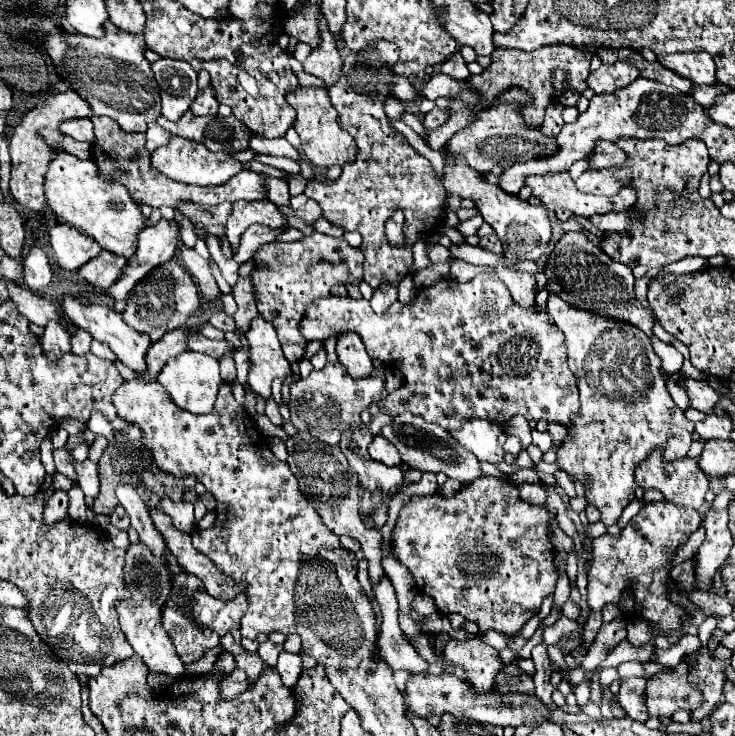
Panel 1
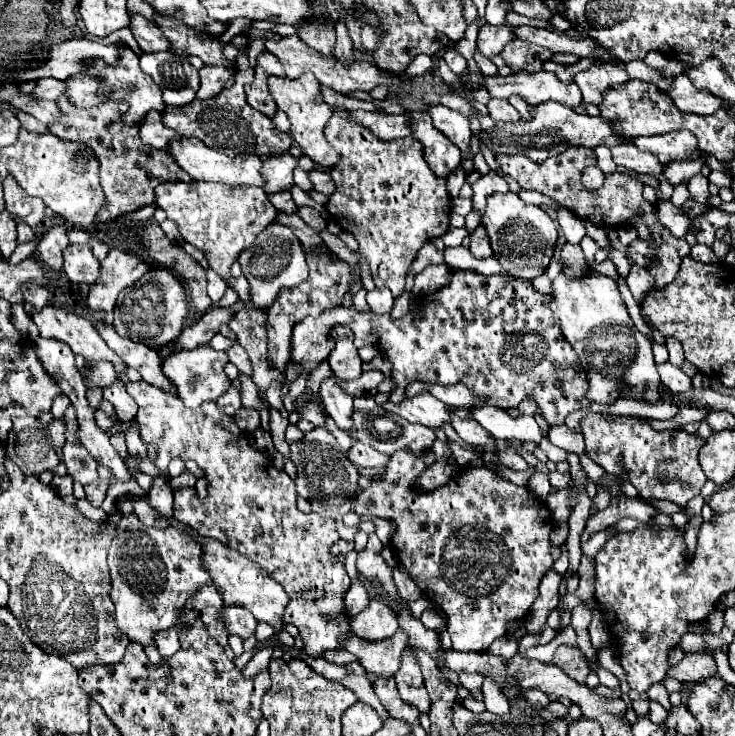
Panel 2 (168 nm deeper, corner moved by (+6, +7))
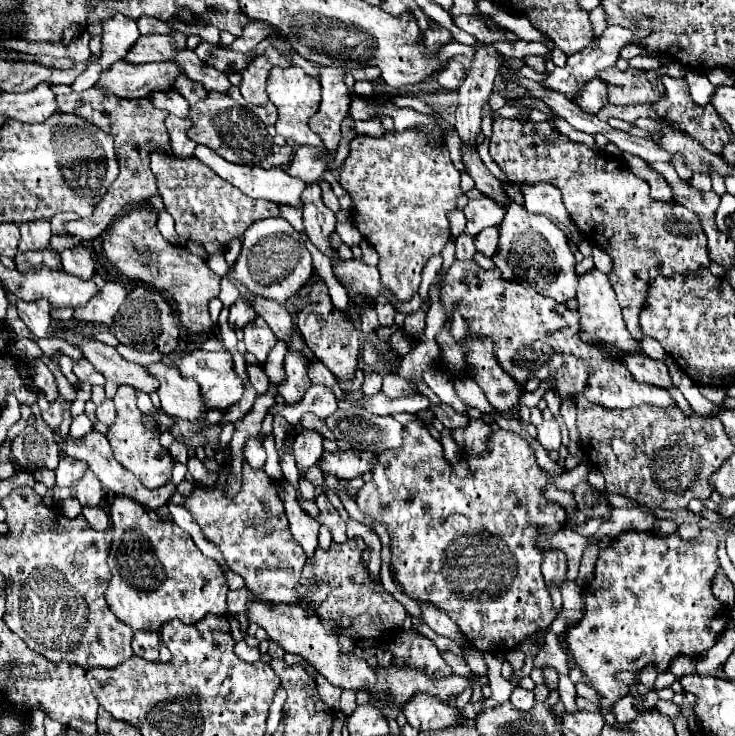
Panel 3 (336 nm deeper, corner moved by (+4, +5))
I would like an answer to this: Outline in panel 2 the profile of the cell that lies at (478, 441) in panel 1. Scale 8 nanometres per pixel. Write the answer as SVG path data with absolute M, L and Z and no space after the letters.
M418 394L414 398L402 400L400 404L386 402L386 404L382 404L382 408L386 412L402 416L408 422L418 422L428 428L438 428L438 426L442 426L442 422L450 422L450 412L454 412L462 418L468 418L466 408L446 406L440 400L436 400L432 394Z

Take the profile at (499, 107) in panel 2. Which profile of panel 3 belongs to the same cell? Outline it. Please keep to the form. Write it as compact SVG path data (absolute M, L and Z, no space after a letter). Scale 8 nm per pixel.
M496 116L490 138L490 156L512 184L536 186L550 182L552 186L558 186L564 206L582 236L610 254L614 264L610 282L622 306L628 332L636 340L642 340L644 336L638 316L646 304L648 280L708 266L706 234L694 212L680 204L672 206L670 202L652 200L648 196L648 182L636 178L618 158L608 156L606 152L592 152L586 144L570 142L548 122L532 124Z

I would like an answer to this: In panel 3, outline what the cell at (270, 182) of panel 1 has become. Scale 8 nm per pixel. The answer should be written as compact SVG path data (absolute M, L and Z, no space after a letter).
M282 204L280 206L280 216L286 218L298 232L304 230L304 226L302 226L302 210L300 208L288 208L288 204Z

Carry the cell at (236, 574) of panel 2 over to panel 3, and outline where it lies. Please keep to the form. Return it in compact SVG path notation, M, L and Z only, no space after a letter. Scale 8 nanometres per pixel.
M254 596L248 602L246 616L248 616L248 622L254 622L260 628L266 630L268 640L278 642L286 652L300 654L330 684L342 686L346 690L350 690L350 688L370 690L370 692L374 692L378 696L386 696L390 692L390 696L384 700L384 704L398 704L398 706L402 706L416 692L430 692L436 698L446 700L448 696L458 696L464 688L470 686L470 682L466 678L460 678L460 676L432 680L432 678L428 678L428 676L424 676L424 674L420 674L416 670L410 670L410 668L394 668L394 666L390 666L390 670L384 670L384 668L372 670L366 664L366 660L356 660L352 654L340 656L338 636L336 634L332 634L332 636L326 634L326 630L320 626L320 622L316 620L316 616L306 618L306 610L300 604L268 604L268 602L258 600L258 596Z

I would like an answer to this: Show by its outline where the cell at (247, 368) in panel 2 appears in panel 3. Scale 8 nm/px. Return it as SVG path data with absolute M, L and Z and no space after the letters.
M248 364L248 378L252 382L252 386L256 388L256 392L264 392L268 388L268 376L264 374L264 370L256 364Z

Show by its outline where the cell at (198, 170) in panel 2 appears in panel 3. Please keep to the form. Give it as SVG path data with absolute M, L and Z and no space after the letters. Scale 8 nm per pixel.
M198 146L194 152L196 160L204 160L204 164L208 164L218 176L222 176L226 182L234 184L236 188L240 188L246 196L250 198L262 198L262 200L272 200L278 204L290 204L290 206L302 206L300 202L300 194L306 188L302 180L296 180L292 176L288 176L284 172L284 168L262 168L262 166L246 166L246 164L232 164L228 160L224 160L222 156L216 156L216 152L212 152L210 148Z

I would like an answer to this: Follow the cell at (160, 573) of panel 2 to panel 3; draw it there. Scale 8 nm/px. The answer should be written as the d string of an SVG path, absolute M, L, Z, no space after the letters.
M126 496L112 502L110 520L114 526L108 556L112 580L106 602L120 622L134 630L152 630L174 618L196 624L206 614L226 614L228 584L220 566L204 556L182 528L170 520L152 520L142 504Z

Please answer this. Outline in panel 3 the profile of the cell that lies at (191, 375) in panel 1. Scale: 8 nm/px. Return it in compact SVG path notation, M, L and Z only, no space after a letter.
M194 350L180 360L180 374L194 378L210 408L230 408L242 398L244 384L232 368L232 354Z

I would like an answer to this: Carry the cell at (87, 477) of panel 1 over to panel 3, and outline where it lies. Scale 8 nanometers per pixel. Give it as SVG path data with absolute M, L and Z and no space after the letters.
M70 456L60 458L60 464L56 468L56 486L74 486L84 476L86 470L88 464L80 460L74 460Z

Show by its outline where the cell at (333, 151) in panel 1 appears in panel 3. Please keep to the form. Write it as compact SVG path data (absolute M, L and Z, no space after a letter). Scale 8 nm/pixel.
M290 66L290 68L274 68L268 76L268 96L278 108L278 122L276 122L276 132L284 138L290 138L298 146L314 146L320 148L322 140L316 136L308 120L316 114L316 108L320 106L320 82L312 76L308 76L302 68Z

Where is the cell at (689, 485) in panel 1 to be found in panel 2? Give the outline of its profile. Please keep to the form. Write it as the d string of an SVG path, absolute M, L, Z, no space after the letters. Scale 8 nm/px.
M586 414L580 420L582 436L586 442L586 454L602 466L608 474L628 472L630 482L644 500L670 500L678 506L686 506L696 498L706 484L706 474L698 462L698 450L706 444L704 438L688 434L682 428L654 430L648 418L642 416L604 416Z

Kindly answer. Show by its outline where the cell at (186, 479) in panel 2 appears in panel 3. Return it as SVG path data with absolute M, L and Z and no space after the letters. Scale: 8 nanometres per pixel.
M194 456L194 458L188 458L186 466L188 466L188 474L192 476L192 480L194 480L196 484L212 486L212 484L216 482L216 476L218 476L218 474L216 474L214 470L208 470L196 456Z

